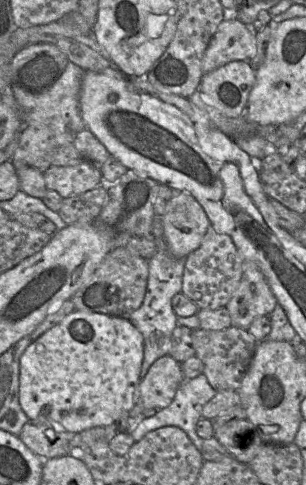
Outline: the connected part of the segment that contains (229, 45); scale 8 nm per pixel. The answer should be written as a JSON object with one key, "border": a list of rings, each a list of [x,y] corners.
{"border":[[[223,19],[203,55],[201,69],[208,73],[232,61],[249,61],[255,55],[253,25]]]}

